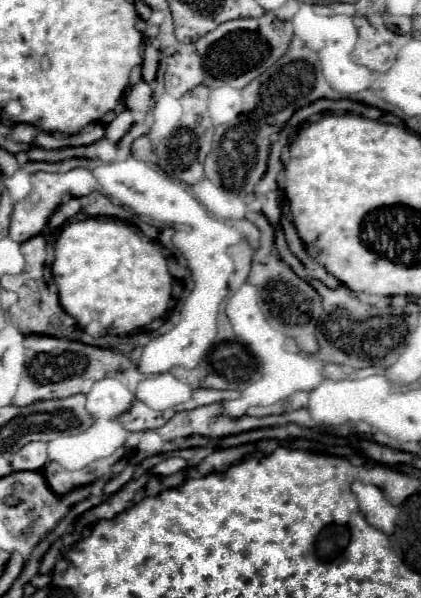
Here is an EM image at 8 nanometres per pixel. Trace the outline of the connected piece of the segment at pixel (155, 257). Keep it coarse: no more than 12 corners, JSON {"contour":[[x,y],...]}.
{"contour":[[127,222],[63,226],[59,302],[125,336],[163,318],[167,258]]}

